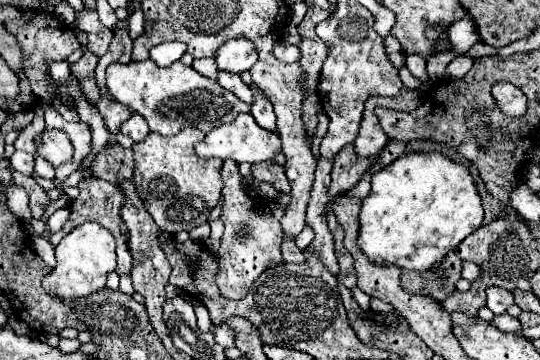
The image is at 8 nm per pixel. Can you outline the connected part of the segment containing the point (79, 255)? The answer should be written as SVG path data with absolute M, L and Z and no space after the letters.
M84 222L60 240L60 244L56 246L56 260L58 266L54 268L52 274L44 278L42 286L52 296L62 298L88 296L96 290L102 290L106 286L106 274L116 270L116 240L108 228L96 222Z

